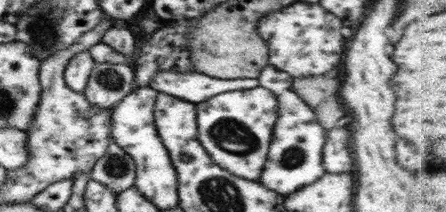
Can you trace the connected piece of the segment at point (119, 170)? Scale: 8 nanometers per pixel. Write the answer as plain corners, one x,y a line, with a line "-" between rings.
113,140
106,153
97,159
90,171
91,179
104,184
118,194
134,185
136,179
135,163

